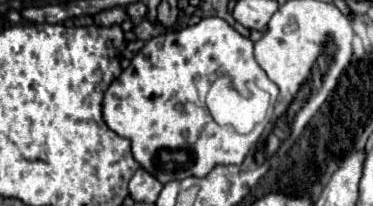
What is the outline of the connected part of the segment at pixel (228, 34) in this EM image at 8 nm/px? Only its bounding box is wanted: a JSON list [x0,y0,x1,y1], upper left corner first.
[104,18,278,184]

